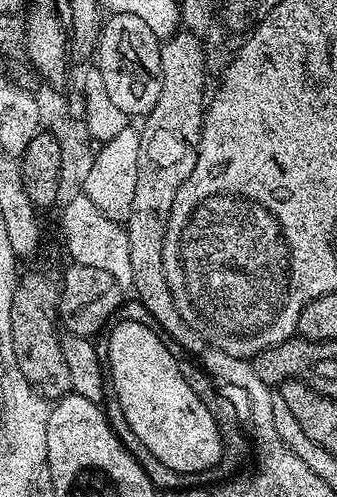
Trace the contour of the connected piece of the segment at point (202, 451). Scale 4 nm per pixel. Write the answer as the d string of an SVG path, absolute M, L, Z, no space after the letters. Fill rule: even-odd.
M119 320L110 330L107 354L105 350L109 382L139 441L161 463L177 473L199 476L210 466L218 467L223 457L223 437L219 426L209 414L209 409L201 404L192 388L185 384L184 377L177 372L175 354L167 351L166 344L162 342L164 339L149 332L145 324L136 322Z

